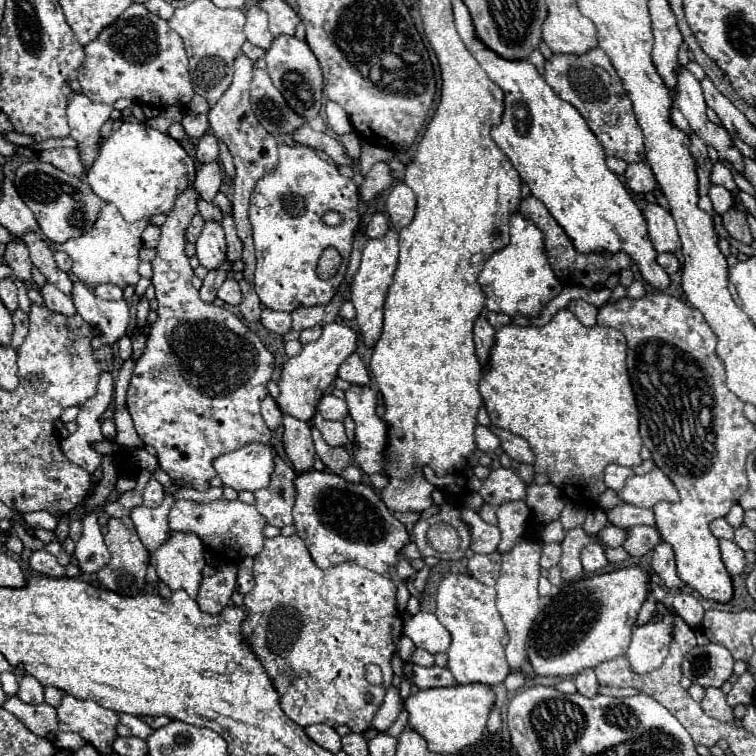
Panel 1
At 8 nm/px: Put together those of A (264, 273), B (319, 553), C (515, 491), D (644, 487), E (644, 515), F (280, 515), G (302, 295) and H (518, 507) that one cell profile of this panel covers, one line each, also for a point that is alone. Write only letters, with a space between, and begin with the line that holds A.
A G
B
C
D
E
F
H

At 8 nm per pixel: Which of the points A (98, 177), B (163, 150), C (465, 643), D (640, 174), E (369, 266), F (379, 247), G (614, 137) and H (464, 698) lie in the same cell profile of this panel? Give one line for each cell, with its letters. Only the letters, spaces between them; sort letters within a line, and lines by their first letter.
A B
C
D
E F
G
H

